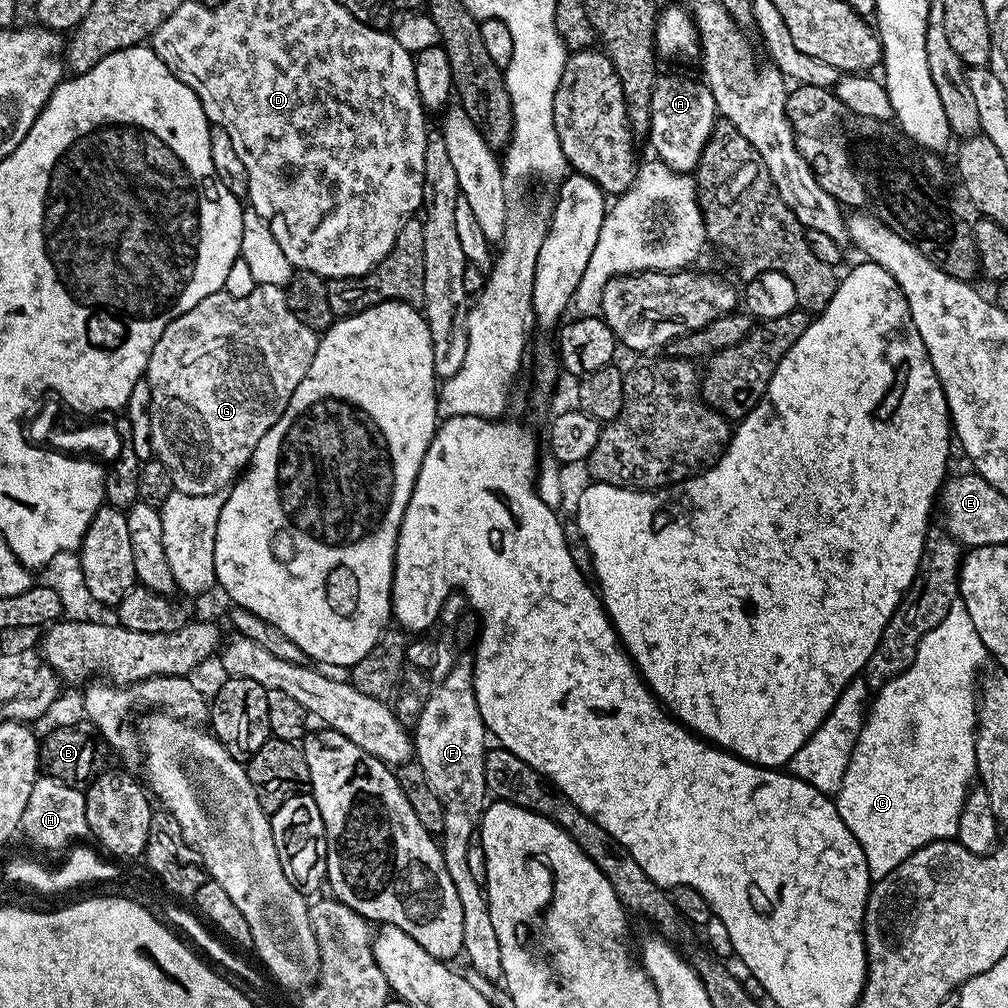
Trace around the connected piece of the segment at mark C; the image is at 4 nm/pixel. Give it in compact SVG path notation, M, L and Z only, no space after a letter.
M957 602L950 606L946 618L942 618L942 622L938 622L938 626L934 626L934 630L930 630L920 639L916 657L909 668L901 676L895 676L893 680L888 681L883 688L875 693L876 701L874 701L874 696L870 707L867 709L858 742L854 746L852 757L846 766L842 786L834 797L836 809L842 818L842 822L846 822L850 834L854 834L854 838L858 838L858 846L862 846L862 854L866 854L866 866L873 881L881 880L886 874L890 874L890 870L894 870L903 860L910 858L910 854L914 854L914 850L918 850L935 840L951 840L955 837L964 800L968 797L968 793L977 779L976 710L978 707L978 675L976 676L976 671L983 666L984 660L987 661L988 659L988 649L984 647L978 630L974 630L974 622L970 618L966 606L962 602Z

